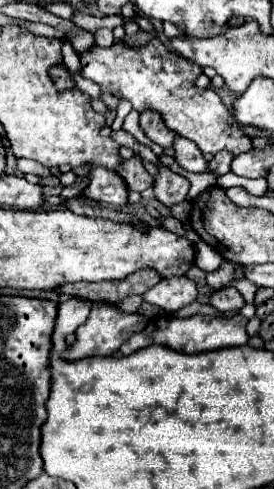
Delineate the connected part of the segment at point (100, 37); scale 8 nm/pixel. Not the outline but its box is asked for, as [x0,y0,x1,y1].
[94,28,115,47]

